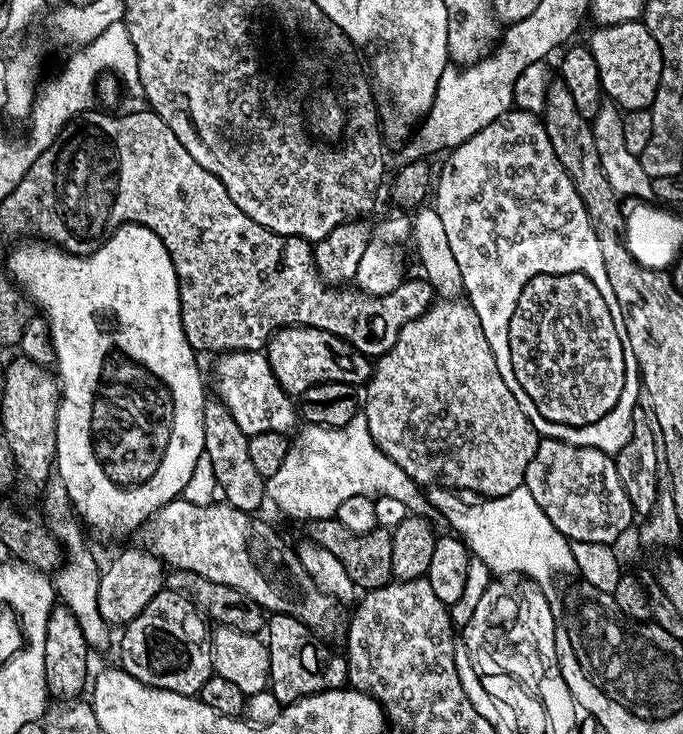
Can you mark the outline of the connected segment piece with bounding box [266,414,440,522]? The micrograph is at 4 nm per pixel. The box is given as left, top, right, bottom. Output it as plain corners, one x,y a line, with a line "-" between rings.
363,414
350,418
350,422
341,428
323,428
317,424
302,428
299,429
300,437
289,447
282,466
278,466
278,474
270,477
266,484
267,499
276,503
278,511
303,522
330,520
346,498
386,494
398,498
413,516
429,522
440,520
440,512
430,506
421,485
413,482
402,466
390,462
390,458
376,448

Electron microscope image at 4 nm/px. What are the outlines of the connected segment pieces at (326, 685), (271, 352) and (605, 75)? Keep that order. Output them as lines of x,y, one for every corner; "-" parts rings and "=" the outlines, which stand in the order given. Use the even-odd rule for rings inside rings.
272,614
268,619
266,643
270,654
270,690
281,706
293,704
319,692
329,692
348,684
348,662
332,648
323,644
321,637
293,616
=
303,326
280,328
273,332
268,340
266,355
270,370
274,370
274,378
278,378
282,390
286,390
293,398
298,398
315,384
338,382
353,386
367,385
374,367
369,357
363,356
357,348
342,338
317,328
=
637,19
620,25
596,26
592,30
586,47
592,52
594,62
598,62
605,97
624,110
651,109
658,90
658,78
662,78
662,54
648,27

